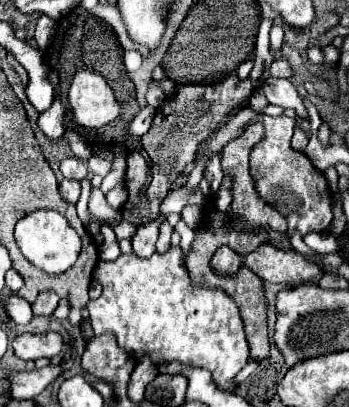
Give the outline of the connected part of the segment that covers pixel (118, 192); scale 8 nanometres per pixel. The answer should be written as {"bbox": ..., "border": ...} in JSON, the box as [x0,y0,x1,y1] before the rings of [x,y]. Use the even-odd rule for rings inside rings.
{"bbox":[105,185,127,211],"border":[[[117,185],[117,187],[111,189],[105,197],[107,197],[109,207],[113,207],[113,209],[119,211],[119,209],[125,205],[125,201],[127,201],[127,189],[125,189],[125,185]]]}

